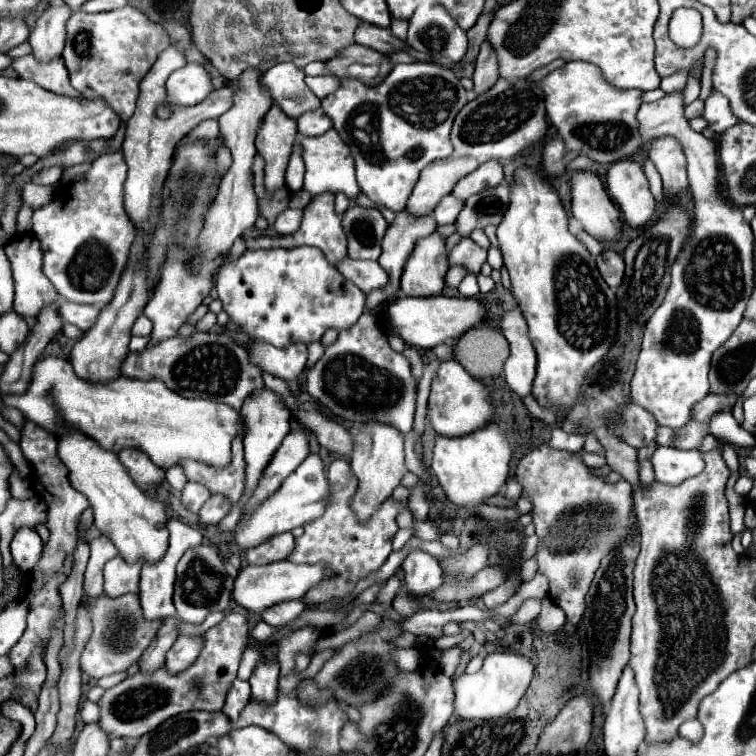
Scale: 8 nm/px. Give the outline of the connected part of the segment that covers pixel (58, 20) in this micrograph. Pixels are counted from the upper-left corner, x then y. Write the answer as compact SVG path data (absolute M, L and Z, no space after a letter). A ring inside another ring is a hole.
M65 4L49 6L37 20L35 30L29 36L29 44L39 62L47 64L61 56L65 46L65 22L71 14L71 8Z

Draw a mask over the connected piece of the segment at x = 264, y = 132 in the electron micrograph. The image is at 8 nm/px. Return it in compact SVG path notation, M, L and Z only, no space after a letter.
M273 106L263 118L255 140L257 154L265 160L265 190L271 194L277 188L285 186L287 162L297 138L295 120L287 118L277 106Z

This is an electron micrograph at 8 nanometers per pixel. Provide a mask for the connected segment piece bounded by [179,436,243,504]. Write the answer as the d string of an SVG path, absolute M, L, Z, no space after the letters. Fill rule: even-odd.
M235 436L231 452L233 452L231 464L223 468L207 466L195 460L183 460L179 462L179 466L183 468L189 480L201 482L211 490L211 494L223 494L235 504L235 498L243 494L243 444L239 436Z

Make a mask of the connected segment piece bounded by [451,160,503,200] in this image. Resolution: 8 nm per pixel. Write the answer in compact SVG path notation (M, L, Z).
M491 160L491 162L481 164L471 174L463 176L455 184L455 188L453 188L451 194L455 198L459 198L459 200L467 200L469 196L479 194L479 192L483 192L487 188L495 188L497 184L501 184L501 180L503 180L503 166L501 166L501 162Z

